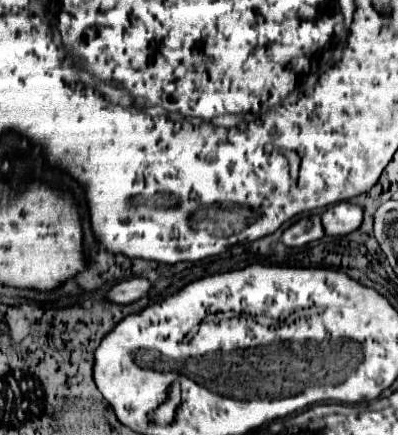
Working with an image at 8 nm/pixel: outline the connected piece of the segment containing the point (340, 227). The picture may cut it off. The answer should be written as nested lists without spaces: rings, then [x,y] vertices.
[[[341,201],[323,211],[323,229],[327,235],[347,235],[361,225],[361,207]]]

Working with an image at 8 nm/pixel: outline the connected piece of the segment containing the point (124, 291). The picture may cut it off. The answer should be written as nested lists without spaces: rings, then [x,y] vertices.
[[[129,279],[129,281],[123,281],[115,287],[111,287],[105,293],[105,301],[127,305],[127,303],[137,301],[145,291],[149,291],[149,287],[151,287],[151,283],[147,279]]]

